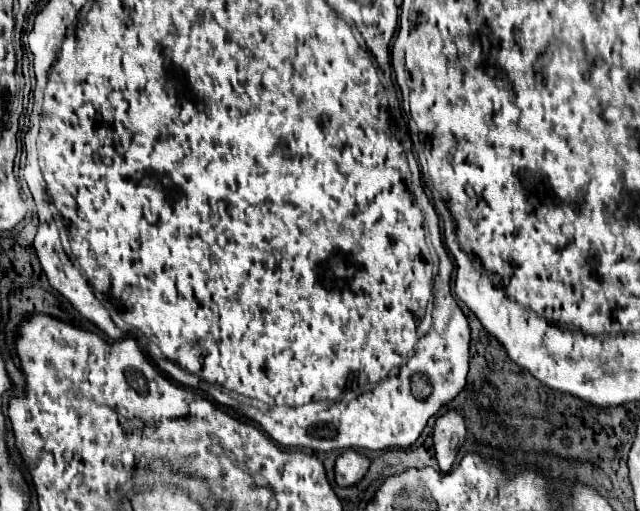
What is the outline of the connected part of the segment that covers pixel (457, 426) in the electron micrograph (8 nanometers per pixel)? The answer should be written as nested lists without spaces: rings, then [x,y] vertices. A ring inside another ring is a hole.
[[[448,411],[442,417],[436,419],[434,431],[434,451],[436,461],[442,471],[450,471],[458,449],[466,441],[466,429],[464,429],[464,417],[456,411]]]

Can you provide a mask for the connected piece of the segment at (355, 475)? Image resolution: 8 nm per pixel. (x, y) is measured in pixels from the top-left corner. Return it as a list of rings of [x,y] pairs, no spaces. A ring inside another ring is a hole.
[[[344,451],[338,459],[336,459],[336,473],[334,479],[340,487],[348,487],[348,485],[356,485],[368,471],[370,467],[370,459],[366,455],[360,455],[356,451]]]

